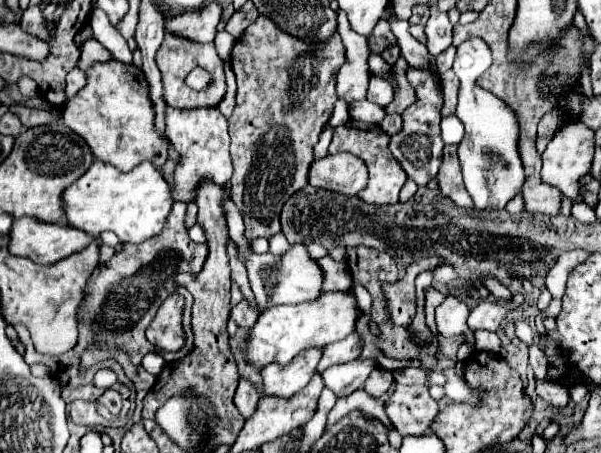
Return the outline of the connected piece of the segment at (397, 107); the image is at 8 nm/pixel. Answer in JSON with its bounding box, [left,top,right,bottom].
[385,57,415,115]

